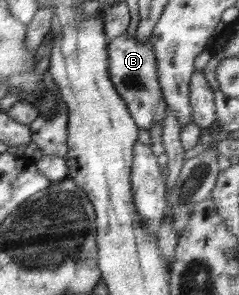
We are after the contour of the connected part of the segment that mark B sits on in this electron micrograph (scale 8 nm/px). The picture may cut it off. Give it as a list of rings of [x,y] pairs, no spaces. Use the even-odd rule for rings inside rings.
[[[122,32],[109,43],[108,72],[110,72],[110,80],[126,102],[136,125],[149,132],[154,125],[162,126],[168,106],[162,95],[156,71],[156,55],[149,40],[139,41],[136,34],[127,35],[127,32]]]

